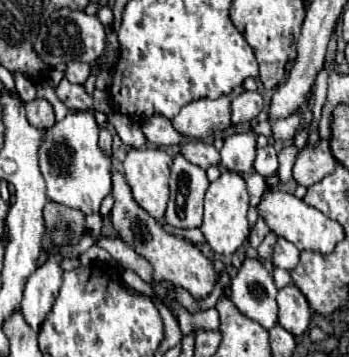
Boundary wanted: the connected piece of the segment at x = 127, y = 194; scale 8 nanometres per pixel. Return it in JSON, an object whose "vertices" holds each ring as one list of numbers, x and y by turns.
{"vertices":[[113,170,113,196,115,196,115,204,111,210,111,222,113,222,119,238,129,248,133,248,137,254,145,256,153,264,155,280,157,282,167,280,173,286,187,290,193,298,209,296,219,280,219,270,215,270,213,260,207,258,199,250,199,246,195,246,193,242,173,236,173,234,167,234,157,220,153,220,143,208,139,208,139,204,131,196,131,190,129,190,125,178,115,170]]}

